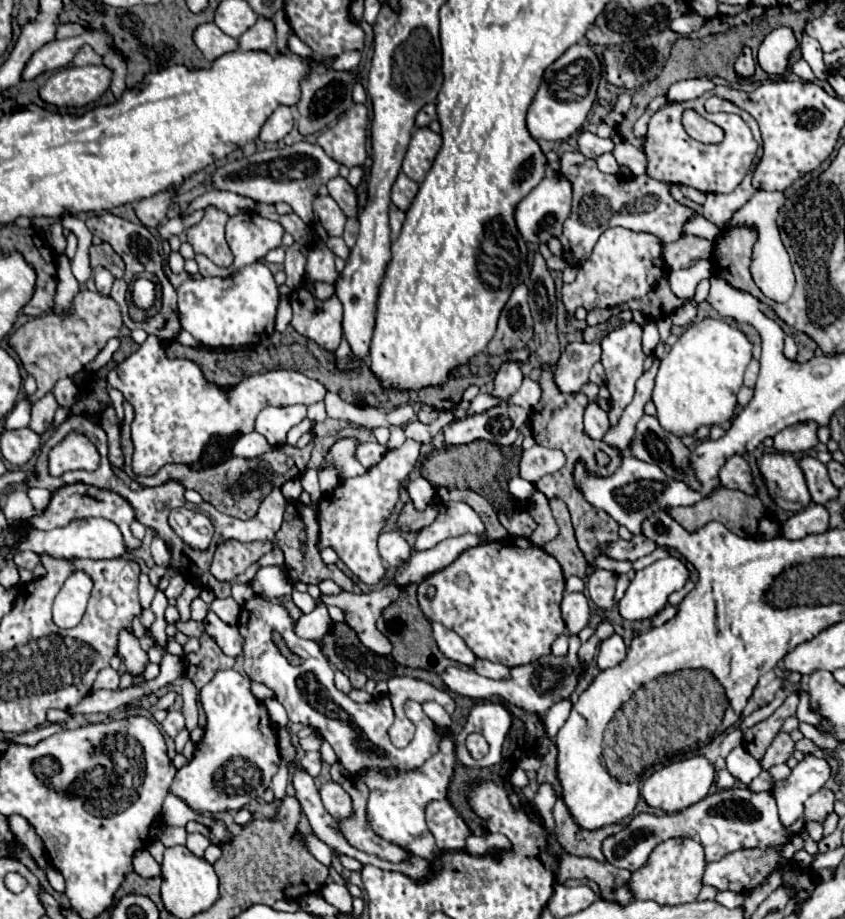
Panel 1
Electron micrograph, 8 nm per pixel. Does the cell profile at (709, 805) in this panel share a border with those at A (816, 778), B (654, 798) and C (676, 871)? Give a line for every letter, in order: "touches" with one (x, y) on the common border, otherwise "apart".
A: touches (778, 812)
B: touches (688, 806)
C: touches (674, 838)

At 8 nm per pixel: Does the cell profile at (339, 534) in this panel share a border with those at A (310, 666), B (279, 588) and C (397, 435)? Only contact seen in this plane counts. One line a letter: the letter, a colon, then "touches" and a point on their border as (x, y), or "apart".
A: apart
B: apart
C: touches (398, 447)

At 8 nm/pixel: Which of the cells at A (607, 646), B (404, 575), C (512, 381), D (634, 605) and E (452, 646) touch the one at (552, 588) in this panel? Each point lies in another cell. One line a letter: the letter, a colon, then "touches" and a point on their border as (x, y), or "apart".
A: apart
B: touches (453, 561)
C: apart
D: apart
E: touches (458, 635)

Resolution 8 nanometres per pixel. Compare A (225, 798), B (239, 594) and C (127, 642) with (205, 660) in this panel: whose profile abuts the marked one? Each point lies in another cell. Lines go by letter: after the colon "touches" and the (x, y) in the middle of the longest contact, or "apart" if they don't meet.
A: touches (214, 674)
B: apart
C: apart

